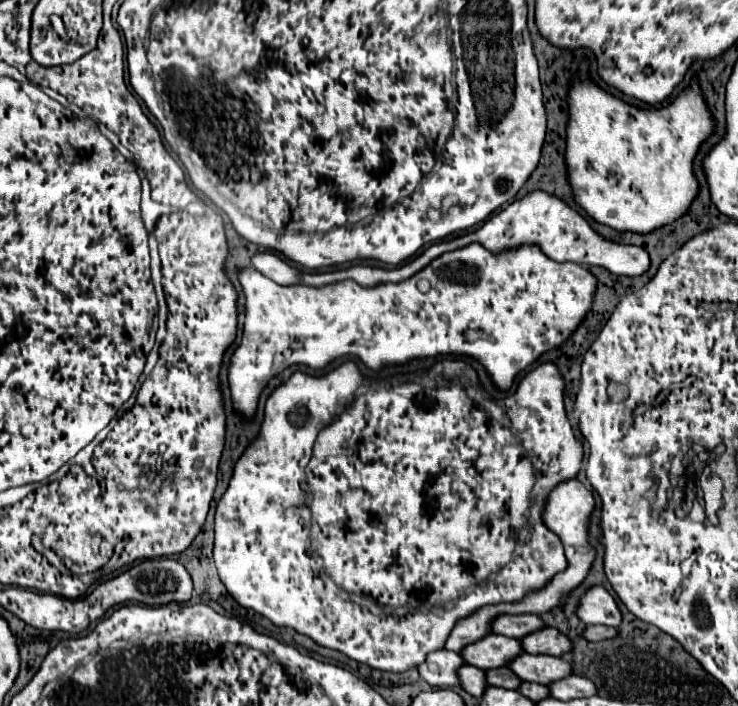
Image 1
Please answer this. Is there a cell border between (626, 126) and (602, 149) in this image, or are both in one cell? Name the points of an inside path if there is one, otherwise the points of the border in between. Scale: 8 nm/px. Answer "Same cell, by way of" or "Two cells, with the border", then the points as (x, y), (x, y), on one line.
Same cell, by way of (612, 138)

